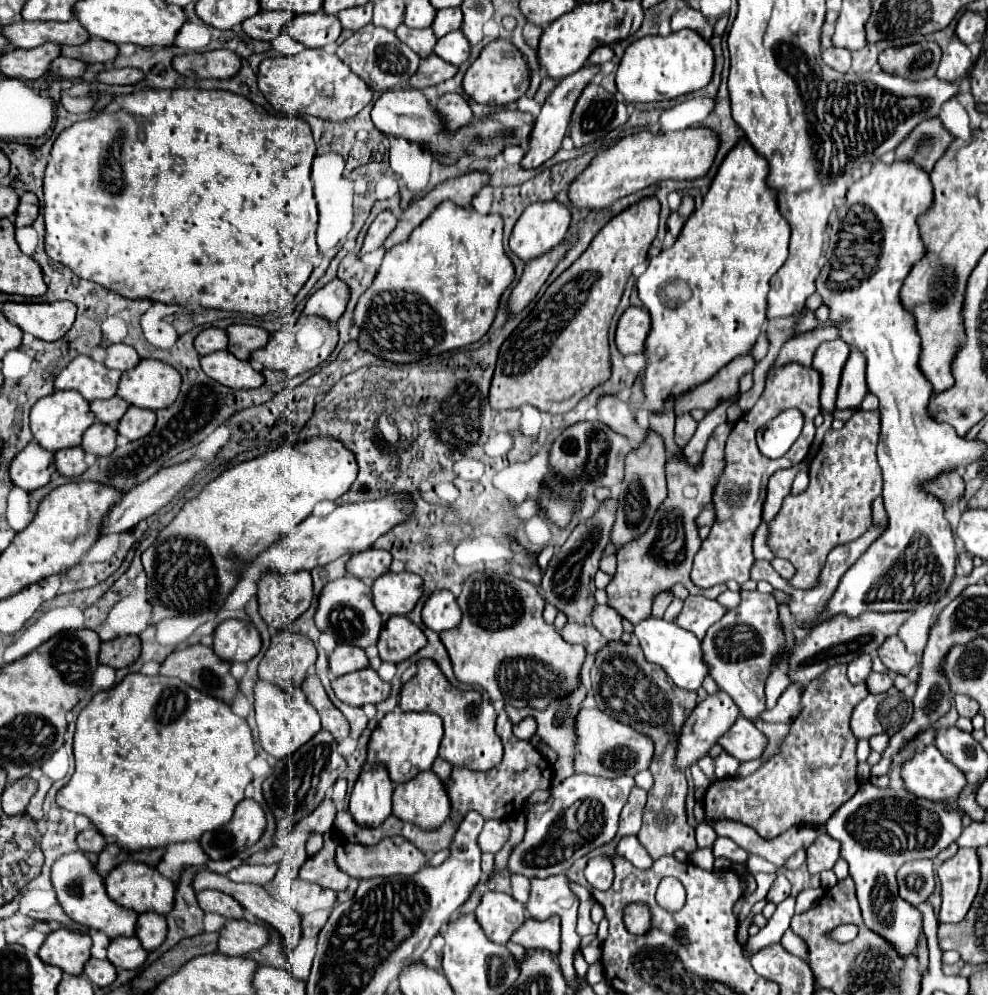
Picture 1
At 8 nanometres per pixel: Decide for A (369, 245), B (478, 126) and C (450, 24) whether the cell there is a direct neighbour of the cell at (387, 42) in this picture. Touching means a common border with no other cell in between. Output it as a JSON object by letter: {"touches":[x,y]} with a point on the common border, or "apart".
{"A":"apart","B":{"touches":[390,89]},"C":"apart"}

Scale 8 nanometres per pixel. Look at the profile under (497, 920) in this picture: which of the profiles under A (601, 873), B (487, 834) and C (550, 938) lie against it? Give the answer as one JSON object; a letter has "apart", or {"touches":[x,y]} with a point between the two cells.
{"A":"apart","B":"apart","C":{"touches":[518,928]}}

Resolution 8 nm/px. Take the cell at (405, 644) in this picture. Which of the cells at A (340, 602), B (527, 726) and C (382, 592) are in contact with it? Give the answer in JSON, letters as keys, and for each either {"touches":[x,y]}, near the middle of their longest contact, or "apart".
{"A":{"touches":[379,633]},"B":"apart","C":{"touches":[396,614]}}

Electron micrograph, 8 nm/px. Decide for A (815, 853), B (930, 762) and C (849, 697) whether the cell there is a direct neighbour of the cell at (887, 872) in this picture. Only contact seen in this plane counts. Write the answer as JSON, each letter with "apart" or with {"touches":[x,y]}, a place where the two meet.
{"A":{"touches":[837,840]},"B":{"touches":[928,798]},"C":{"touches":[843,803]}}

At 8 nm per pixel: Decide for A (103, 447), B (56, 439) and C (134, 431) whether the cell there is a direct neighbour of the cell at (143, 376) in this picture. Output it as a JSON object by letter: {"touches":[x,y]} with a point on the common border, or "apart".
{"A":"apart","B":"apart","C":{"touches":[143,408]}}

